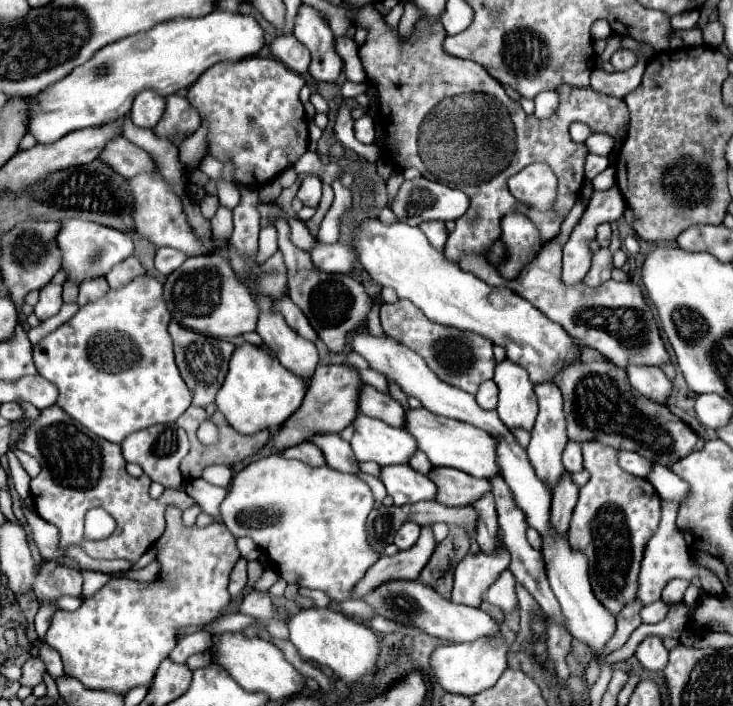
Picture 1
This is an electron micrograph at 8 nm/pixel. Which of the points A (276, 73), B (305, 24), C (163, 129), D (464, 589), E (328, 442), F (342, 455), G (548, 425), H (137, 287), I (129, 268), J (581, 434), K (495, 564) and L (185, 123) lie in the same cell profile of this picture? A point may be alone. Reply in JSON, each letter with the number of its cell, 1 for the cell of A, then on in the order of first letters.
{"A":1,"B":2,"C":3,"D":4,"E":5,"F":5,"G":6,"H":7,"I":8,"J":9,"K":4,"L":3}

